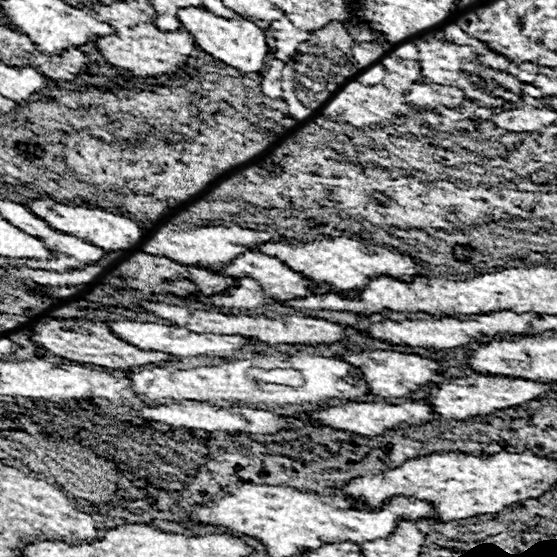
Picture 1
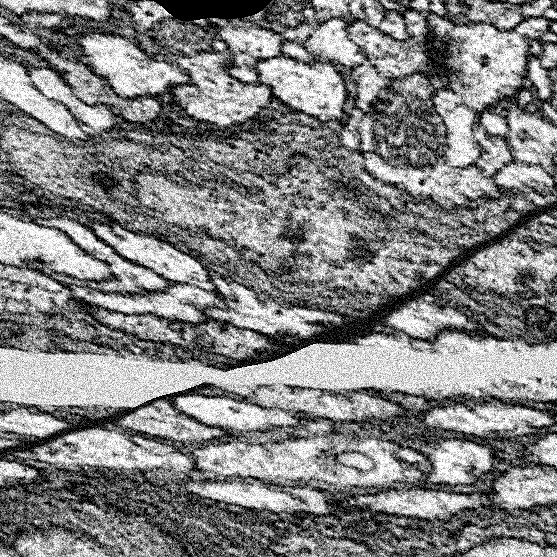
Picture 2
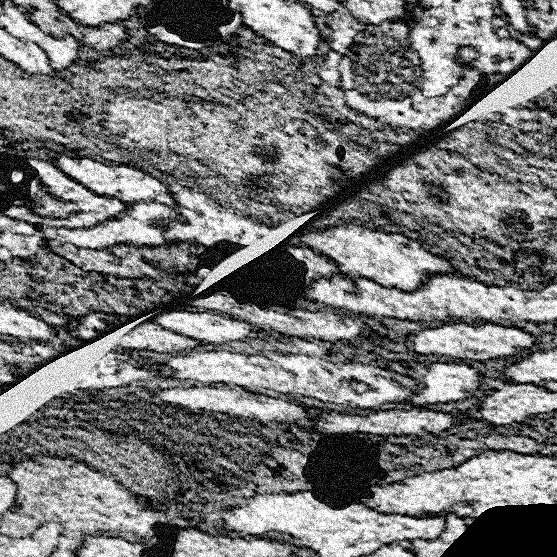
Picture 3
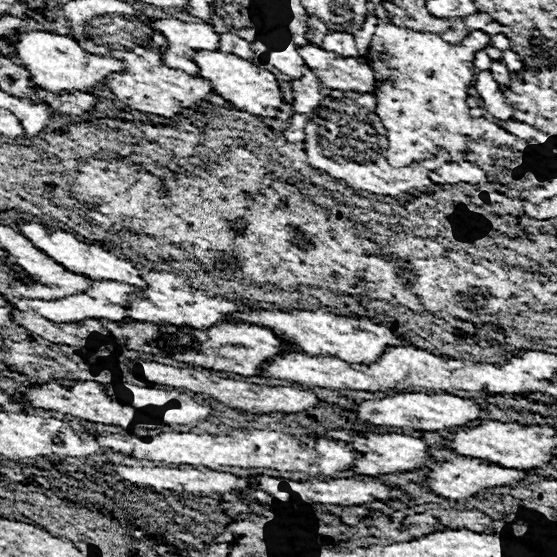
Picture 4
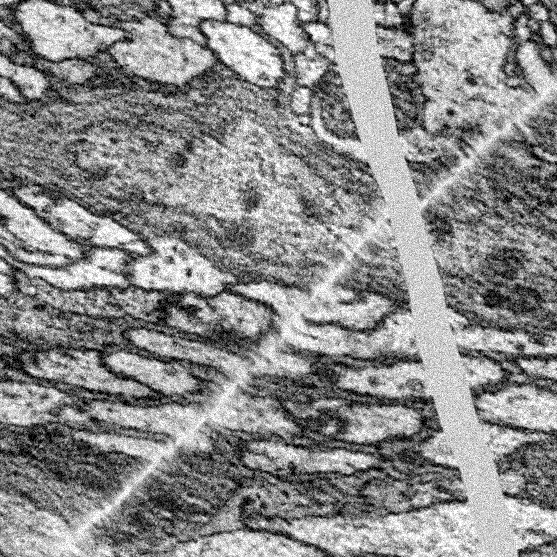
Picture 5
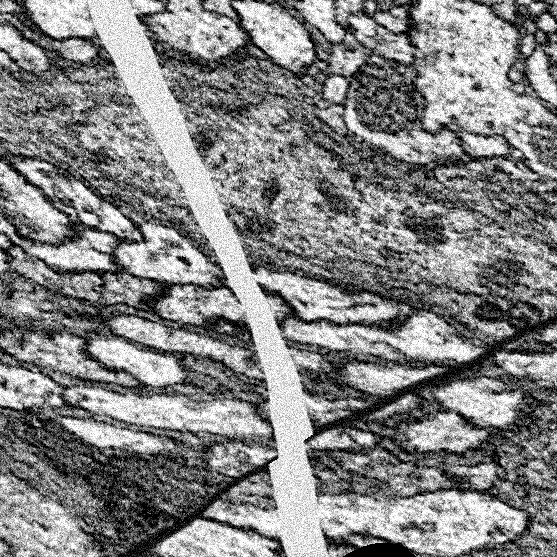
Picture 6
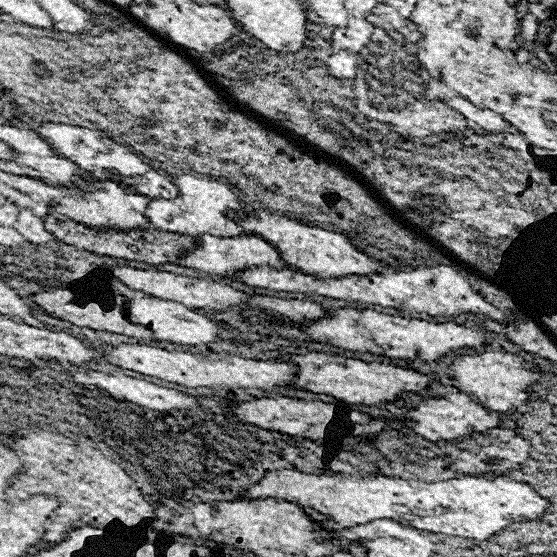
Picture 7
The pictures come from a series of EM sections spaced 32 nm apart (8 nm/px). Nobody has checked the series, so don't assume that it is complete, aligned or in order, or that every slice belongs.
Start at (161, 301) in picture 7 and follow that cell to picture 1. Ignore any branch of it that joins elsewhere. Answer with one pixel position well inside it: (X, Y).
(178, 343)

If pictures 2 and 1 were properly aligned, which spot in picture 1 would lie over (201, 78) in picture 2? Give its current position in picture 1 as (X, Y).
(120, 26)

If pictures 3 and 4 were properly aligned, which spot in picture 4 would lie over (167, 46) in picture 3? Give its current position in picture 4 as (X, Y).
(139, 115)

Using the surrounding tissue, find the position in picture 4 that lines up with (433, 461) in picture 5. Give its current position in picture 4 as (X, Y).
(430, 492)

